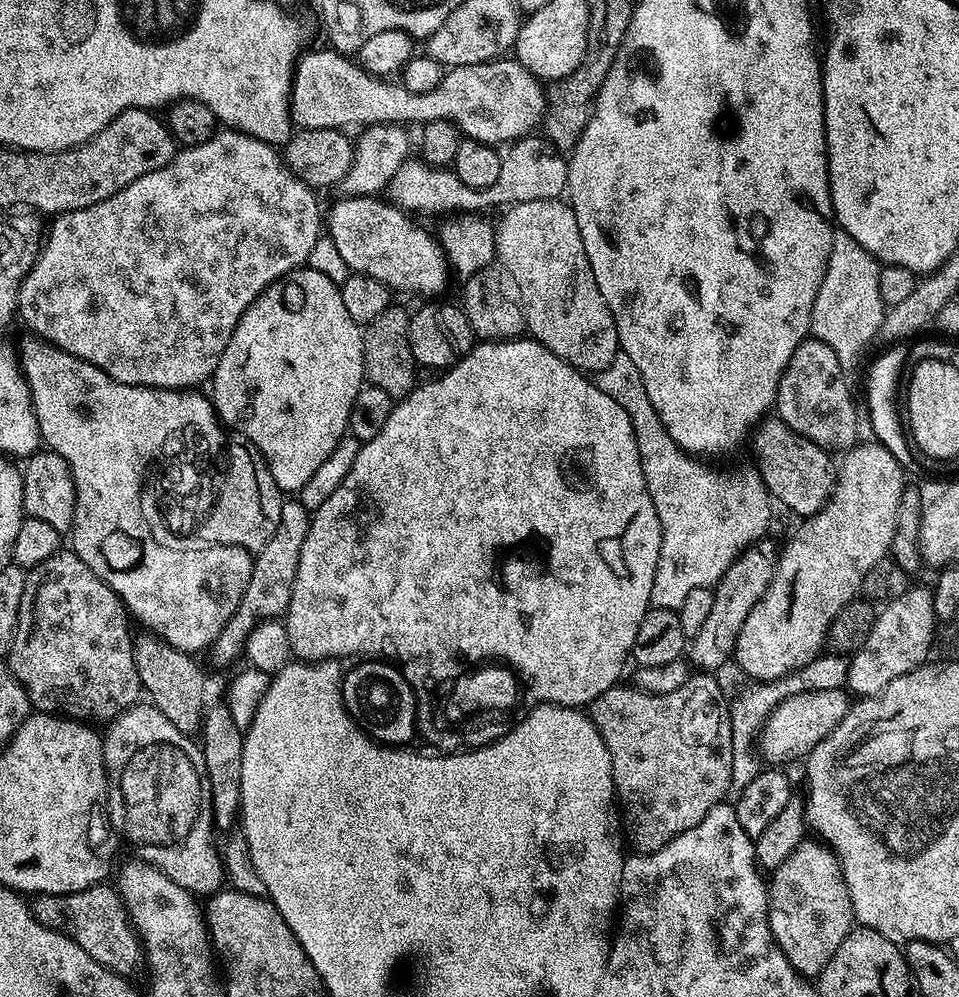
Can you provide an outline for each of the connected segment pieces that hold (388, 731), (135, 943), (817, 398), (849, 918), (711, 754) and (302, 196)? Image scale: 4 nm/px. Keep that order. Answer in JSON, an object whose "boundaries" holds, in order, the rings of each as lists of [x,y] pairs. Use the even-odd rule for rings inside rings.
{"boundaries":[[[[368,658],[357,668],[352,668],[343,673],[340,693],[344,695],[344,708],[351,714],[358,727],[368,733],[373,740],[385,746],[404,746],[408,739],[417,735],[416,727],[416,701],[417,693],[412,691],[410,682],[406,682],[404,672],[395,663],[385,662],[380,658]]],[[[101,882],[82,892],[70,892],[67,896],[42,892],[31,897],[30,911],[42,926],[61,932],[78,942],[78,946],[82,946],[82,950],[86,950],[90,958],[116,975],[128,978],[139,964],[141,967],[142,941],[130,923],[128,910],[124,907],[119,891],[113,885],[111,888],[107,882]]],[[[815,338],[803,340],[784,368],[776,391],[775,415],[790,426],[803,440],[825,448],[829,454],[840,454],[857,443],[856,404],[848,389],[846,370],[838,362],[838,354]]],[[[805,838],[794,850],[794,854],[790,854],[790,858],[786,858],[786,862],[782,862],[782,866],[778,866],[771,873],[768,884],[768,921],[772,936],[790,963],[796,967],[796,971],[805,978],[819,977],[826,962],[830,962],[838,946],[842,946],[842,942],[854,927],[852,899],[846,886],[844,868],[827,843],[816,838]]],[[[692,674],[689,675],[688,681],[682,686],[678,686],[678,690],[673,690],[670,694],[650,694],[642,692],[635,686],[617,686],[606,690],[602,694],[598,694],[598,698],[594,698],[590,705],[590,715],[594,726],[598,730],[598,734],[602,734],[602,742],[606,742],[606,750],[610,750],[610,762],[612,763],[612,777],[614,778],[614,786],[618,797],[619,807],[622,809],[622,828],[626,833],[626,840],[629,845],[632,844],[637,853],[657,852],[662,850],[662,846],[666,846],[678,834],[682,834],[686,830],[690,830],[694,826],[698,826],[698,822],[702,822],[702,818],[706,818],[706,814],[715,804],[721,803],[725,799],[724,796],[728,790],[733,787],[731,776],[731,714],[729,712],[729,697],[720,689],[720,684],[715,680],[712,674]]],[[[220,130],[216,135],[212,136],[209,141],[203,142],[202,145],[194,145],[192,147],[181,147],[173,156],[171,162],[166,166],[162,166],[153,172],[142,174],[142,178],[138,178],[134,182],[130,182],[130,186],[126,186],[122,190],[118,190],[110,198],[106,198],[102,202],[98,202],[94,206],[86,206],[79,208],[73,212],[62,212],[55,217],[56,220],[52,224],[52,229],[47,229],[46,239],[43,241],[40,249],[40,256],[36,260],[36,265],[30,269],[28,275],[25,276],[22,286],[20,287],[20,302],[18,305],[19,319],[24,319],[30,327],[33,328],[35,335],[39,339],[48,341],[56,348],[61,348],[64,352],[69,352],[71,356],[77,356],[80,360],[90,362],[94,366],[98,366],[106,374],[110,374],[110,378],[114,378],[123,384],[137,384],[138,386],[146,386],[147,388],[178,388],[181,390],[191,389],[193,386],[200,386],[200,383],[207,381],[218,366],[218,362],[222,358],[222,350],[226,350],[226,346],[230,342],[230,338],[234,334],[234,330],[238,326],[238,322],[242,318],[242,314],[260,297],[261,294],[281,276],[285,276],[287,272],[308,263],[308,255],[314,242],[322,235],[322,212],[320,216],[320,208],[316,205],[317,193],[309,188],[306,182],[302,182],[293,172],[286,167],[281,153],[275,147],[266,142],[262,142],[258,138],[254,138],[245,132],[237,132],[235,130]]]]}

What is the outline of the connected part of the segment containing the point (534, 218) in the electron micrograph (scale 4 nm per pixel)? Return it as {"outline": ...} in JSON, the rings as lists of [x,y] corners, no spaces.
{"outline":[[[557,198],[513,204],[505,212],[508,213],[501,218],[500,224],[498,220],[494,228],[496,255],[507,279],[511,283],[513,280],[520,291],[518,303],[524,309],[524,323],[531,339],[537,340],[558,354],[558,358],[585,374],[606,370],[606,366],[614,362],[617,352],[621,351],[620,339],[614,318],[594,282],[594,270],[590,270],[590,262],[582,246],[582,234],[578,230],[578,218],[574,218],[572,205]]]}

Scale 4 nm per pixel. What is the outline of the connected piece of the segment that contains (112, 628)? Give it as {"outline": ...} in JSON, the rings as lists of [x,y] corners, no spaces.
{"outline":[[[71,550],[55,552],[46,562],[31,569],[24,581],[20,613],[16,619],[16,637],[12,639],[12,649],[8,651],[6,657],[9,670],[16,675],[16,681],[22,685],[24,693],[28,695],[29,705],[40,714],[63,714],[81,722],[96,722],[92,720],[111,722],[121,712],[125,712],[137,703],[142,696],[142,685],[134,662],[134,632],[128,629],[128,620],[130,621],[130,613],[120,600],[120,595],[105,580],[98,578],[98,574],[94,574],[94,570],[90,570],[90,566],[86,566],[86,562],[82,562],[82,558],[78,558],[75,552]]]}

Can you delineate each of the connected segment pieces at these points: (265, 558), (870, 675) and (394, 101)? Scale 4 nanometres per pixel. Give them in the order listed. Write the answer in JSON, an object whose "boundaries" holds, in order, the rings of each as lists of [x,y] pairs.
{"boundaries":[[[[285,499],[282,506],[282,514],[278,518],[278,530],[274,530],[274,538],[270,538],[270,542],[266,542],[266,546],[262,546],[260,552],[255,553],[252,561],[252,573],[250,574],[250,582],[246,586],[246,594],[242,594],[242,602],[238,602],[238,610],[231,616],[229,622],[220,631],[218,638],[210,646],[208,655],[210,654],[211,662],[218,668],[226,668],[232,665],[239,657],[243,657],[247,649],[248,638],[251,636],[256,625],[265,623],[269,620],[276,620],[283,617],[290,606],[290,594],[292,593],[292,583],[296,577],[298,570],[298,558],[302,550],[302,544],[306,542],[306,534],[313,517],[306,510],[306,506],[300,504],[299,499]]],[[[912,586],[898,598],[888,601],[876,613],[876,621],[870,630],[870,638],[866,638],[866,642],[857,652],[851,653],[848,661],[847,691],[852,694],[857,692],[855,695],[860,698],[877,696],[886,686],[890,686],[890,682],[894,682],[894,678],[902,678],[902,674],[925,663],[933,655],[933,653],[931,654],[932,639],[936,636],[936,627],[938,627],[938,621],[934,614],[934,598],[931,587],[916,588],[916,586]]],[[[305,51],[296,61],[290,111],[297,129],[348,130],[351,124],[409,126],[415,120],[417,125],[423,126],[435,120],[449,120],[467,139],[501,146],[529,135],[532,127],[546,116],[546,92],[541,81],[531,76],[515,58],[497,58],[485,64],[448,68],[434,90],[414,94],[414,90],[406,90],[403,83],[387,84],[387,79],[372,75],[359,63],[351,64],[345,53],[327,51]]]]}

